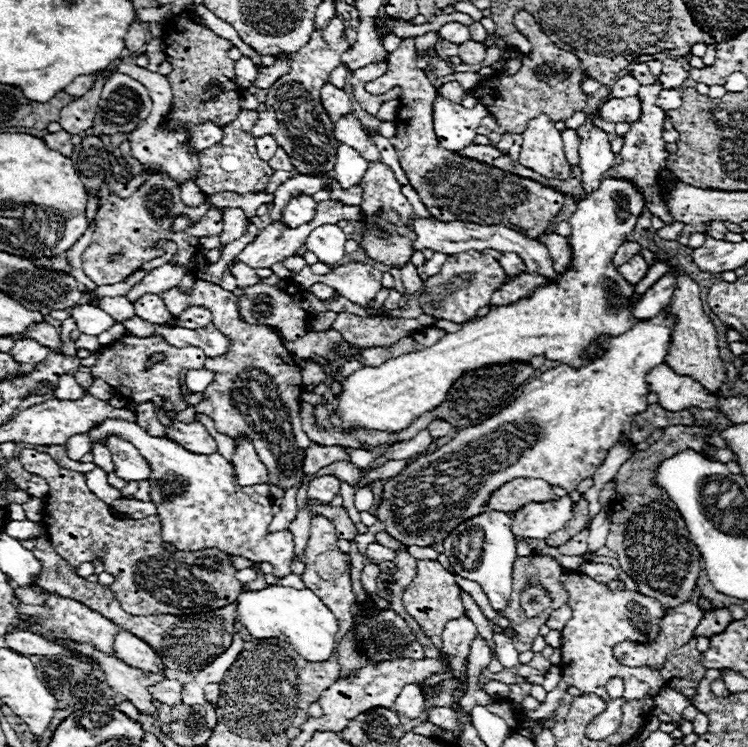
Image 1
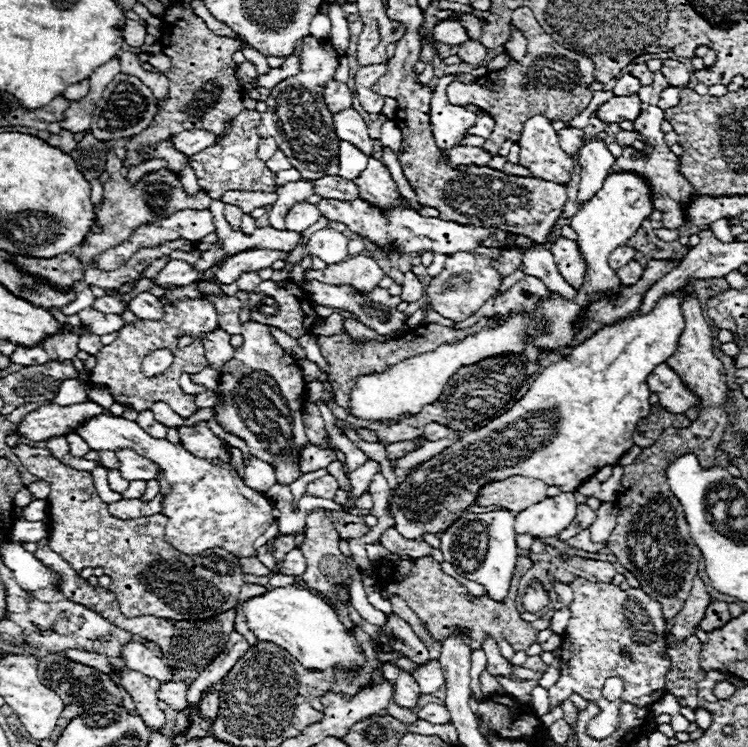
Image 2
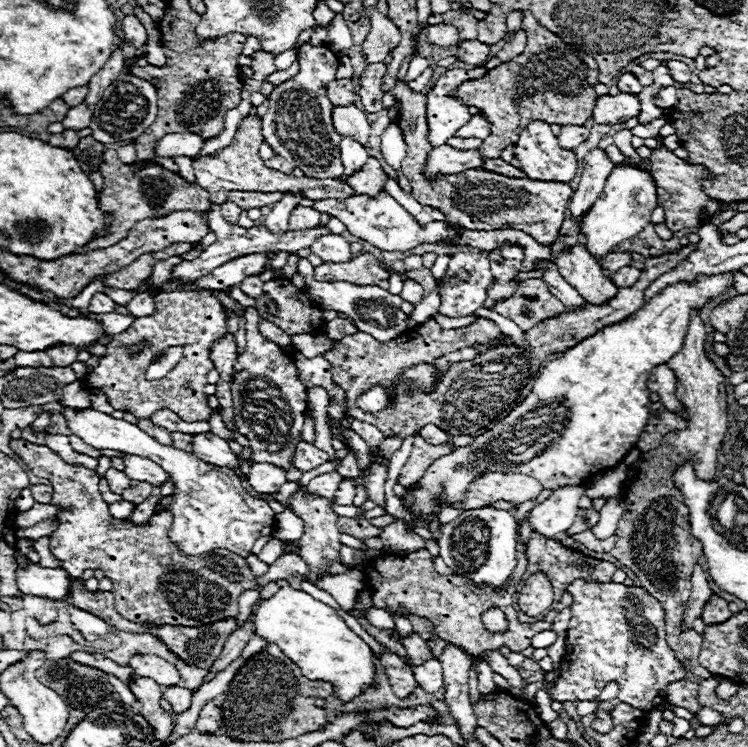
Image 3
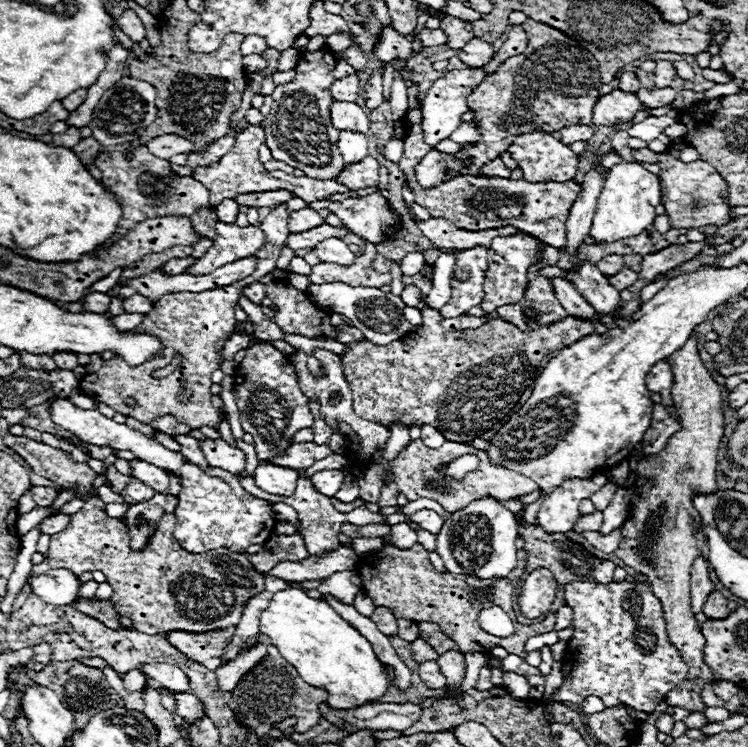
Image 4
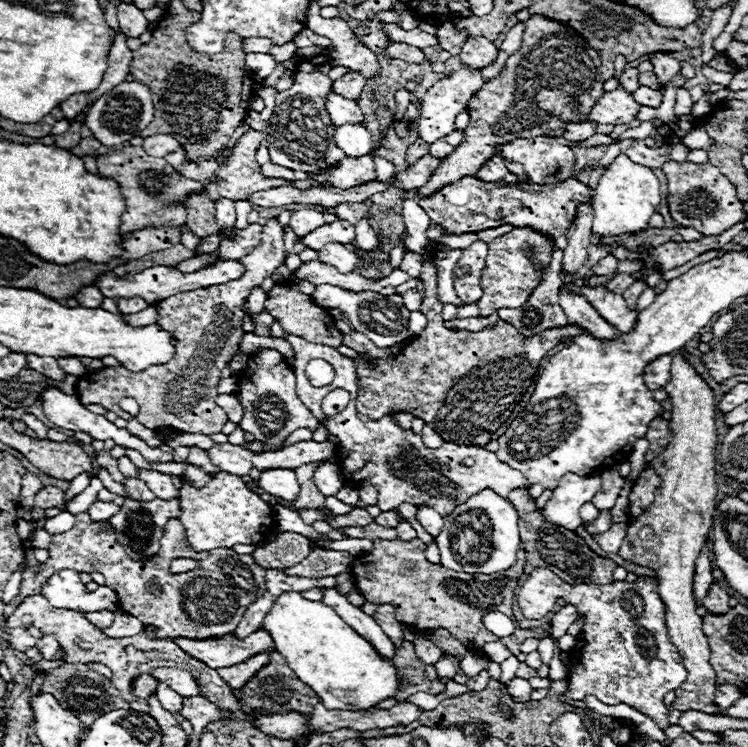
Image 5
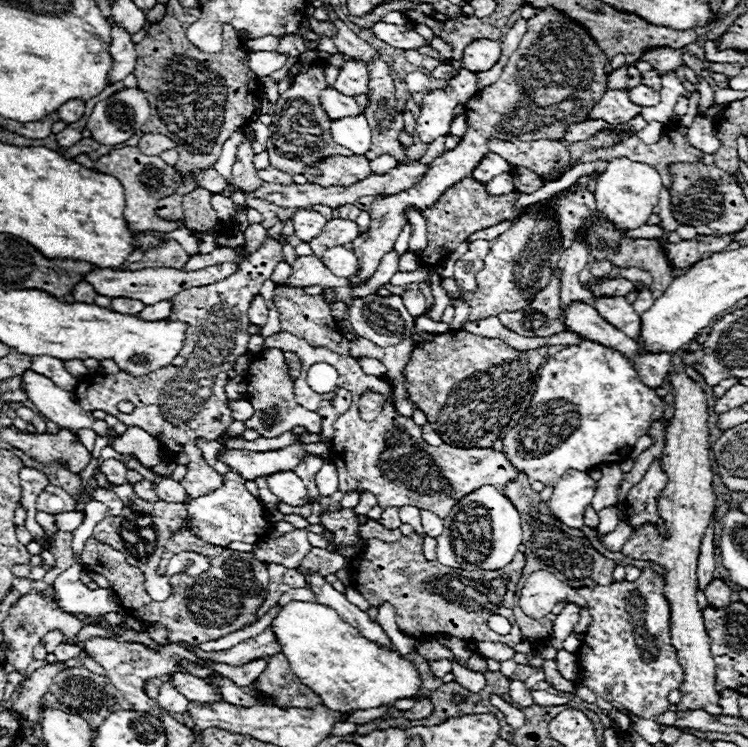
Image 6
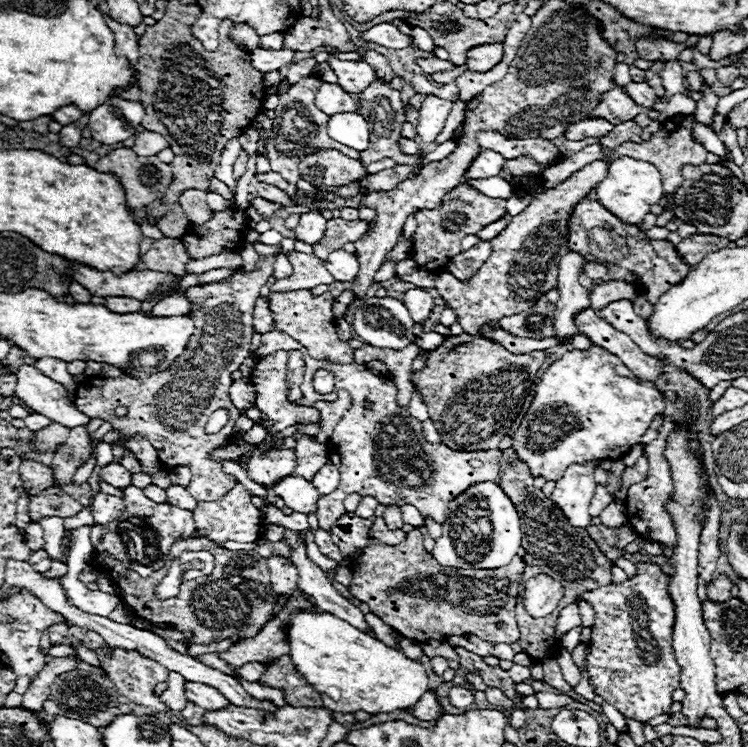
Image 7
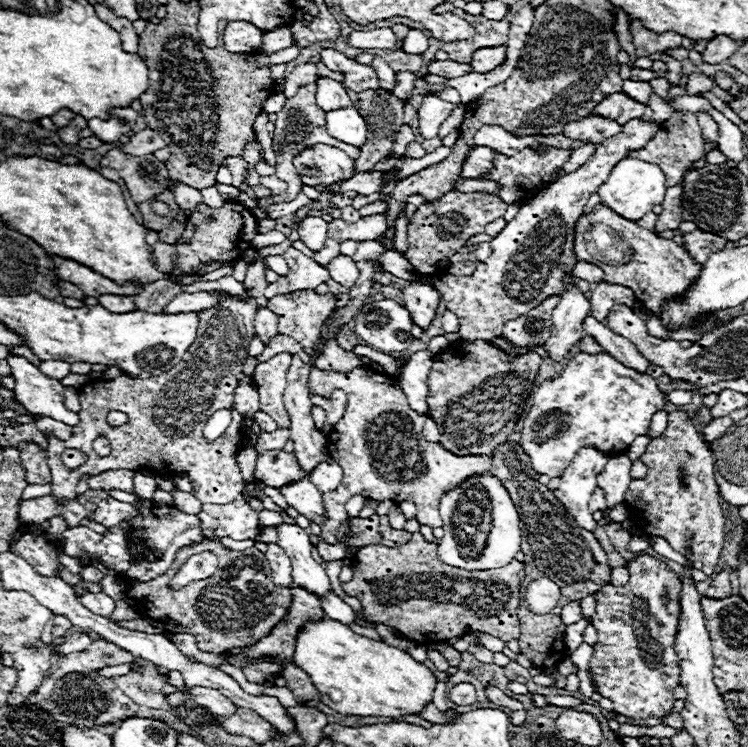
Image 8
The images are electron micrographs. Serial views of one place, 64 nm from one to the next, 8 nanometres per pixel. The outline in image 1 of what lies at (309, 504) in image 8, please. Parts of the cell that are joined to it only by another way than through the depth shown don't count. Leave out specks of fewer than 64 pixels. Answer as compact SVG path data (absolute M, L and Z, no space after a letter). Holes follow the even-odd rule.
M246 436L234 438L232 468L234 468L234 474L236 474L238 484L242 484L242 486L268 482L266 466L258 460L256 450L254 450L254 444Z

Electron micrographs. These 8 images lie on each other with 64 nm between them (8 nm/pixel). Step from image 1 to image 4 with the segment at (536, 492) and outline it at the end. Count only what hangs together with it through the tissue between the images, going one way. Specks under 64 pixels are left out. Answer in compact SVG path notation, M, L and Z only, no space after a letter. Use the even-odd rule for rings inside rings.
M414 440L410 442L398 456L396 460L390 464L390 470L394 472L394 484L392 486L386 486L382 484L382 492L380 492L380 502L378 506L396 506L396 498L398 498L398 492L402 492L408 500L418 500L418 498L430 498L430 500L436 500L438 504L442 504L444 510L448 512L458 512L462 508L466 508L470 502L474 500L480 500L484 496L492 496L496 500L512 500L512 498L522 498L522 496L528 496L532 494L534 490L538 490L538 484L528 478L528 476L522 476L514 470L506 470L506 468L498 468L498 466L492 466L488 460L486 460L486 454L482 450L478 450L478 456L482 458L482 466L478 466L476 472L470 472L464 482L456 482L452 480L450 476L442 474L436 470L436 466L440 462L450 462L466 452L476 452L476 448L472 446L464 446L464 444L458 444L458 442L450 442L446 440L440 448L428 448L424 442L420 440Z

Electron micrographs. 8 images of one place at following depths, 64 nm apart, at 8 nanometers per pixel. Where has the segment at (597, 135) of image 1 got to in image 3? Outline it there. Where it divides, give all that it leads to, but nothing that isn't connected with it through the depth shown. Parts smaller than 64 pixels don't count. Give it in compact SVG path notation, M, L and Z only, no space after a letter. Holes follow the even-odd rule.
M592 148L590 152L584 154L580 184L578 184L578 190L574 192L572 204L570 204L574 218L582 216L582 212L586 212L586 208L590 208L590 204L594 204L594 200L602 192L602 188L606 184L606 176L612 172L612 168L614 168L614 164L606 156L606 150Z

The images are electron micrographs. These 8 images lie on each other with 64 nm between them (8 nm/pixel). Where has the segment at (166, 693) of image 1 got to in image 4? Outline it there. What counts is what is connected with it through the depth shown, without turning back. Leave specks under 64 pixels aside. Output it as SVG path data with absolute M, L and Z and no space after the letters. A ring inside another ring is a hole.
M174 692L174 700L176 700L174 712L178 716L186 718L186 722L190 722L190 724L204 714L204 704L190 692Z

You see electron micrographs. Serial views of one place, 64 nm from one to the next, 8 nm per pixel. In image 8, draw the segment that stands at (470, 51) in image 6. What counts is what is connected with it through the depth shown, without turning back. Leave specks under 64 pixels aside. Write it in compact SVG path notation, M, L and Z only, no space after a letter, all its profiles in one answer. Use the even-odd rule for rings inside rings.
M494 46L494 48L480 48L472 54L472 70L474 72L490 72L498 68L506 58L506 48L504 46Z

